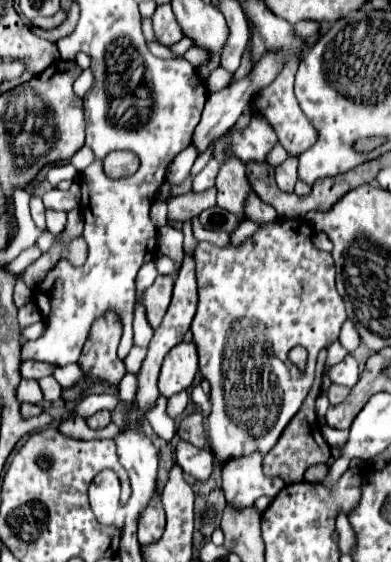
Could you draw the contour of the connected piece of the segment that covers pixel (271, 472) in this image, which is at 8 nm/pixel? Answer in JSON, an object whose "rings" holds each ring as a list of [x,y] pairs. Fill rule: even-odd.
{"rings":[[[322,350],[322,354],[318,354],[318,364],[316,364],[316,378],[312,384],[312,390],[308,394],[308,398],[304,400],[304,406],[296,412],[296,418],[292,418],[292,422],[288,422],[288,426],[284,428],[284,434],[280,436],[280,442],[276,442],[276,446],[264,456],[264,474],[266,476],[278,476],[282,478],[286,484],[296,484],[304,480],[304,472],[314,466],[314,464],[324,464],[330,458],[330,446],[318,438],[318,422],[314,428],[314,402],[316,396],[320,394],[320,384],[322,384],[322,374],[324,374],[324,362],[326,362],[326,350]]]}

